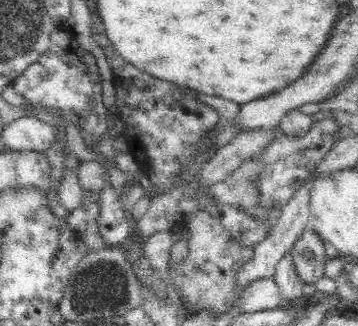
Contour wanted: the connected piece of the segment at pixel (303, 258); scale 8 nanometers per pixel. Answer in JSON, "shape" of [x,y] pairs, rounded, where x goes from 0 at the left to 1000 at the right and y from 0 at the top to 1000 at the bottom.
{"shape":[[[866,696],[846,709],[813,764],[835,853],[849,871],[877,871],[905,850],[905,807],[916,794],[891,715]]]}

